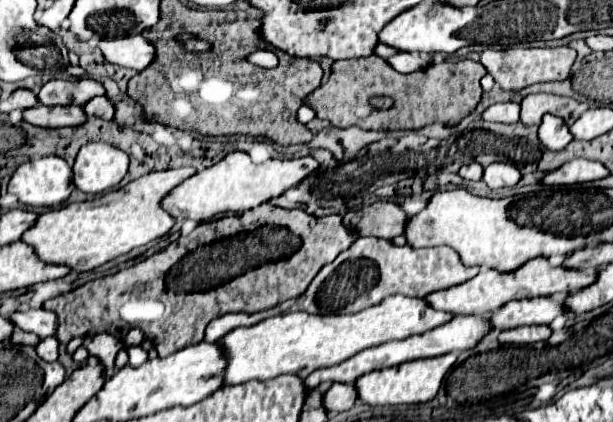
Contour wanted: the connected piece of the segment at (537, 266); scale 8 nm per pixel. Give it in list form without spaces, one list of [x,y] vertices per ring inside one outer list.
[[[533,258],[523,268],[511,272],[511,274],[499,274],[497,270],[481,270],[475,278],[469,282],[463,282],[459,286],[453,286],[451,290],[439,290],[435,294],[429,294],[425,300],[435,306],[435,310],[453,312],[453,314],[489,314],[499,310],[503,304],[511,300],[523,300],[523,298],[535,298],[535,296],[551,296],[551,294],[569,294],[577,292],[581,288],[591,286],[597,280],[597,274],[583,274],[579,270],[571,268],[555,268],[547,262],[547,258]]]

